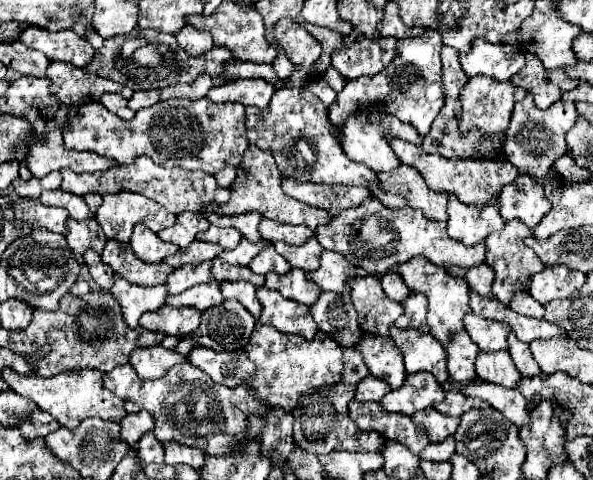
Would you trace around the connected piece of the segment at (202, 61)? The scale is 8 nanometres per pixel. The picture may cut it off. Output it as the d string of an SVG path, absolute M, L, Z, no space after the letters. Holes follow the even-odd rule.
M137 30L131 34L121 34L111 40L105 40L103 46L99 50L95 50L93 60L87 66L87 72L93 72L97 76L105 76L105 78L119 82L131 90L161 90L165 86L173 86L179 82L191 82L191 80L195 80L197 74L203 74L203 72L211 74L213 78L221 76L225 62L229 62L229 60L233 60L233 56L231 56L231 52L227 52L227 48L213 46L209 52L193 58L193 56L187 56L187 52L183 52L183 48L179 48L175 34ZM129 38L139 38L141 46L137 46L129 56L123 56L121 46Z

